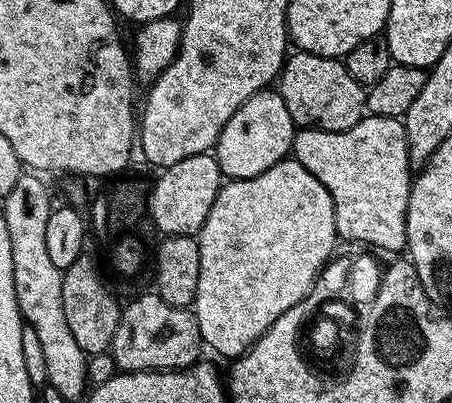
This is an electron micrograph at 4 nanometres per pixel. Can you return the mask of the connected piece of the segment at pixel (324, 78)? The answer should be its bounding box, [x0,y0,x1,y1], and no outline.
[278,51,366,132]

